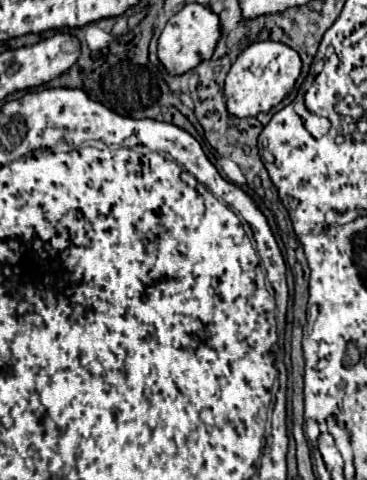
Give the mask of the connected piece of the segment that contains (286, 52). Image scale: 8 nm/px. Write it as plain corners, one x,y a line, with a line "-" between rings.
258,41
246,47
238,59
232,63
232,69
226,75
224,97
226,109
236,117
254,117
276,107
296,85
296,79
302,69
300,55
284,43
276,41

